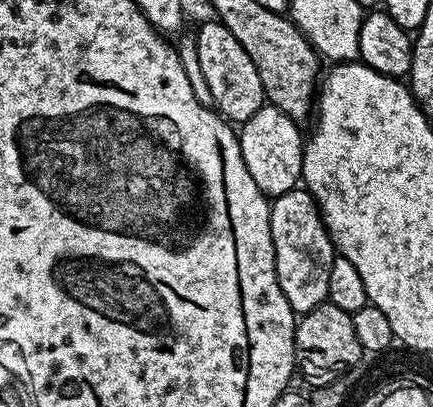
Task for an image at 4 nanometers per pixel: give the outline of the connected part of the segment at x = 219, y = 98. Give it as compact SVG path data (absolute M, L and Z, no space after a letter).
M211 19L207 25L196 30L200 68L204 73L205 82L212 91L213 108L221 113L230 123L241 123L252 119L256 111L267 100L260 75L248 52L244 51L235 35L221 21Z

